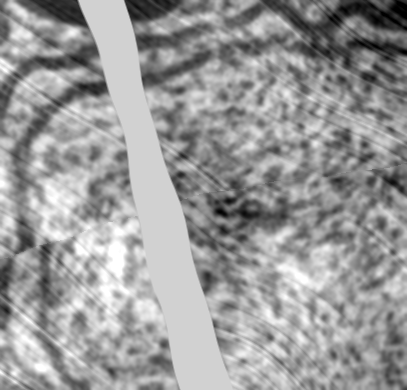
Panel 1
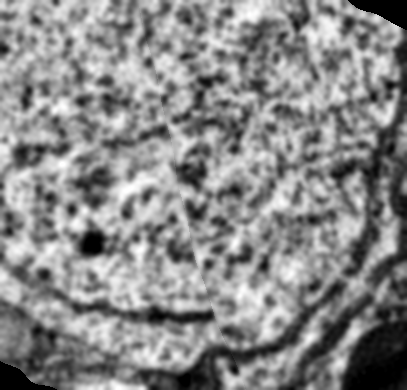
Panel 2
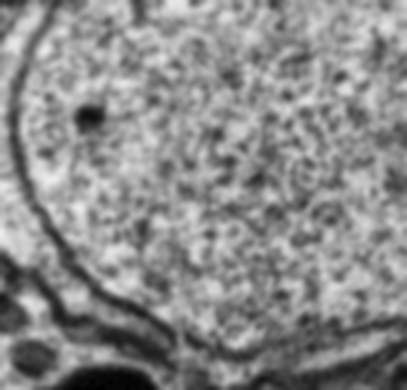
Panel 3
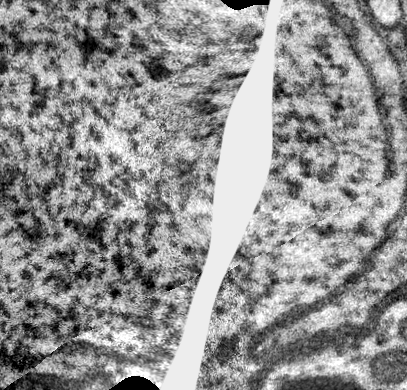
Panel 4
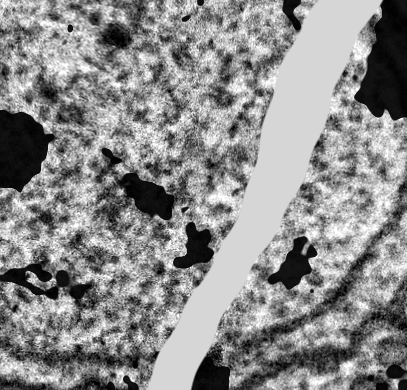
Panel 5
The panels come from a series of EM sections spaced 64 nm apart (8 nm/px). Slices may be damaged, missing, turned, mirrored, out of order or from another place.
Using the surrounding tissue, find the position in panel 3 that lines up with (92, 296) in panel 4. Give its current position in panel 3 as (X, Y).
(261, 281)

